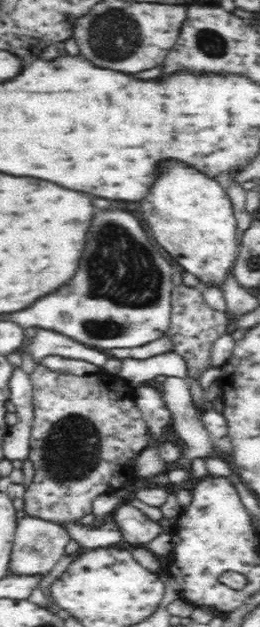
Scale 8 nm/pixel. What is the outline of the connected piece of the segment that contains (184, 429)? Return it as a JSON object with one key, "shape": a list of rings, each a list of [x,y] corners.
{"shape":[[[167,377],[161,395],[172,416],[172,428],[187,445],[187,451],[177,460],[177,467],[188,468],[192,459],[217,456],[214,439],[207,433],[197,408],[193,404],[190,386],[184,379]]]}

